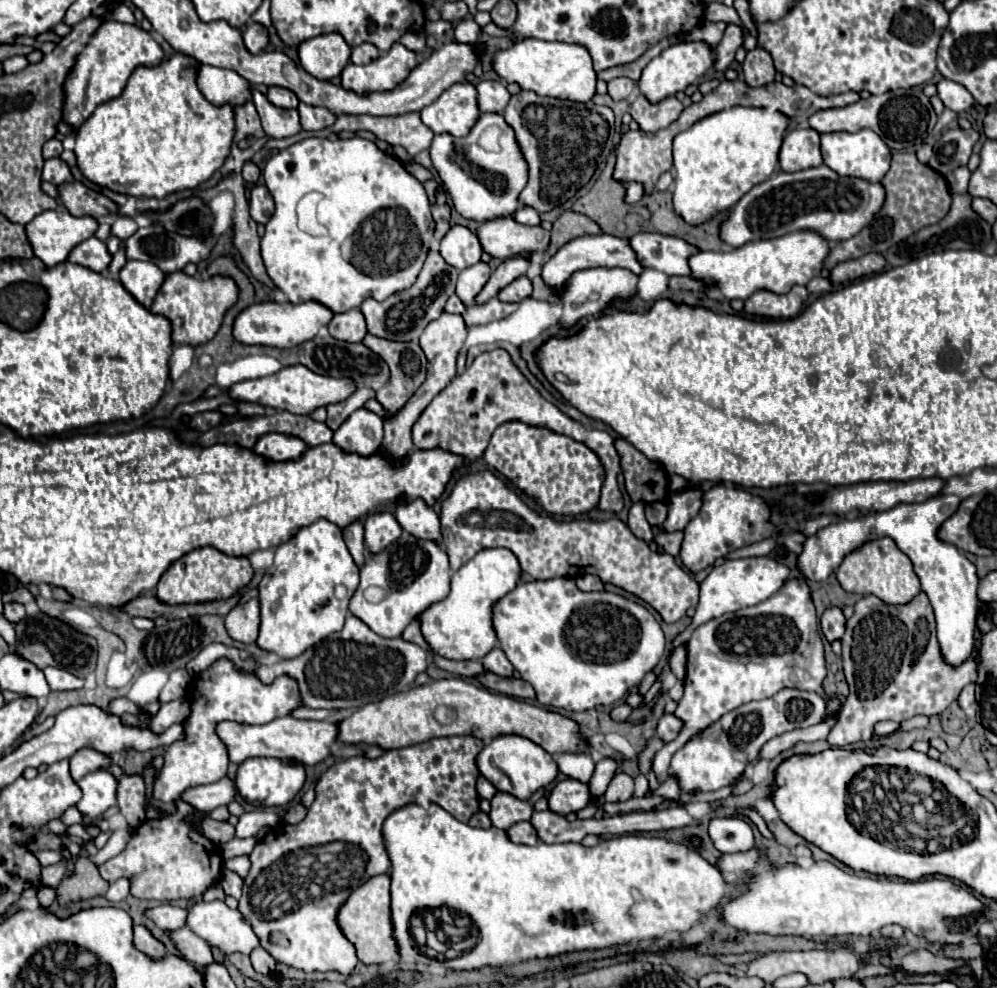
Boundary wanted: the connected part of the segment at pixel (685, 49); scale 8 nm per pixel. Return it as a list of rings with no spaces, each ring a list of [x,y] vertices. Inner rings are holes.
[[[678,42],[678,44],[672,44],[670,48],[666,48],[660,56],[650,60],[650,64],[642,72],[638,88],[650,102],[658,102],[666,96],[686,90],[686,86],[690,86],[698,78],[702,78],[712,66],[714,66],[714,50],[710,44],[706,44],[706,42]]]

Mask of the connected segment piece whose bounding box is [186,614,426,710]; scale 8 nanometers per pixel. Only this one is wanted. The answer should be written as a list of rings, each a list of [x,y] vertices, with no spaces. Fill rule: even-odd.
[[[348,614],[342,632],[330,634],[326,640],[308,648],[298,658],[280,660],[268,666],[258,662],[252,654],[242,656],[238,648],[212,644],[186,664],[186,672],[190,676],[200,674],[200,670],[206,670],[220,658],[228,658],[236,666],[236,670],[244,670],[244,674],[256,674],[256,678],[260,678],[260,682],[264,684],[272,684],[278,676],[290,676],[298,682],[302,706],[326,710],[354,710],[364,704],[378,702],[386,696],[406,690],[408,686],[412,686],[414,678],[426,670],[426,652],[418,644],[408,642],[402,636],[382,638],[352,614]]]

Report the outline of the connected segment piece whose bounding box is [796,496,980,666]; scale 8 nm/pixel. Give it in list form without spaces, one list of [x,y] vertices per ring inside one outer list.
[[[940,496],[940,498],[930,498],[922,504],[900,504],[880,514],[868,514],[864,518],[834,522],[818,530],[814,536],[806,538],[802,552],[798,554],[796,566],[806,580],[820,582],[832,576],[832,572],[842,562],[842,558],[862,542],[870,538],[890,536],[896,542],[896,546],[912,560],[916,576],[922,582],[922,590],[930,598],[930,604],[936,614],[938,644],[944,660],[950,662],[952,666],[958,666],[972,652],[976,610],[980,606],[976,566],[964,554],[960,554],[956,546],[940,542],[936,538],[936,530],[946,518],[950,518],[956,512],[958,502],[960,502],[958,496]]]

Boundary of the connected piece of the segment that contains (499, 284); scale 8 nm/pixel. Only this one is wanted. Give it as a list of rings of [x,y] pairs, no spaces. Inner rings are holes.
[[[510,258],[510,260],[504,260],[496,272],[492,272],[490,280],[484,284],[484,288],[480,290],[480,294],[476,296],[476,304],[484,304],[488,302],[490,298],[494,298],[504,286],[508,286],[514,278],[522,276],[528,268],[528,260],[526,258]]]

